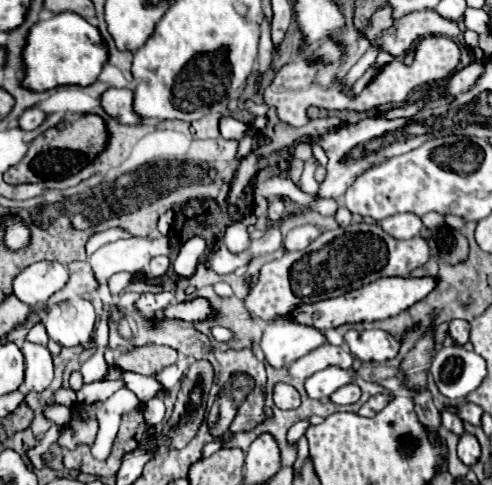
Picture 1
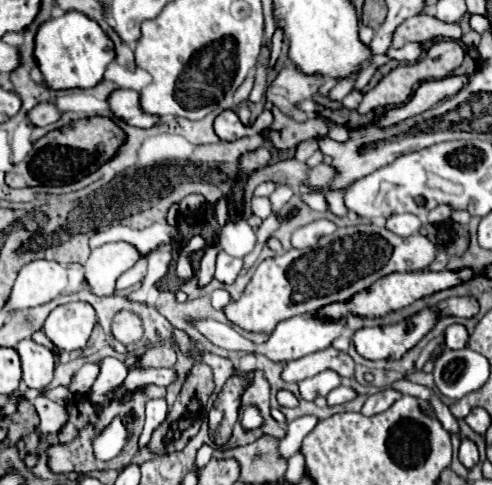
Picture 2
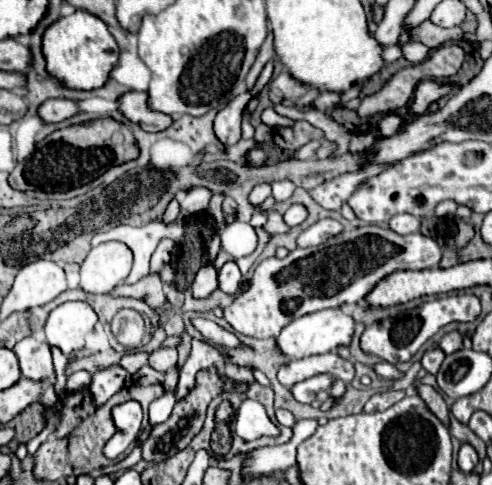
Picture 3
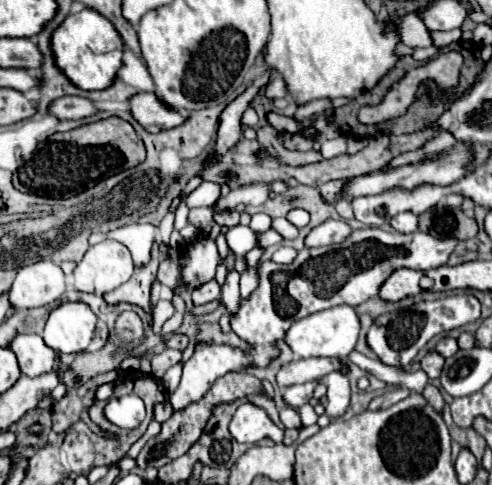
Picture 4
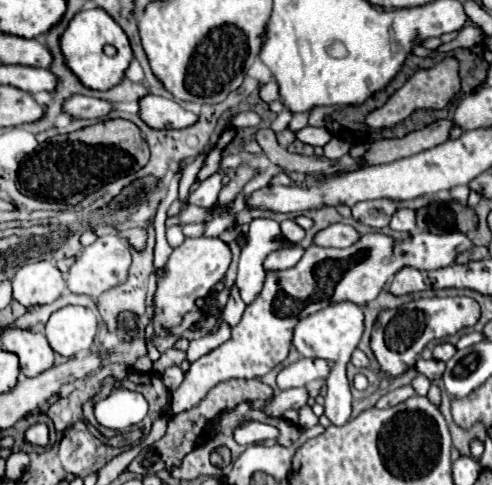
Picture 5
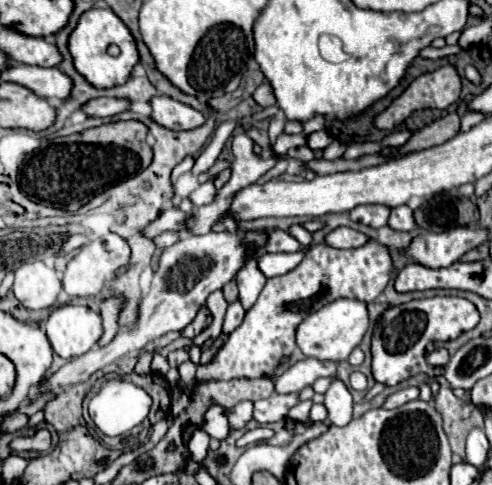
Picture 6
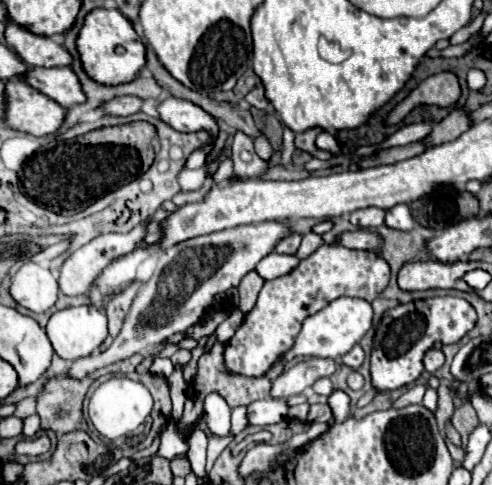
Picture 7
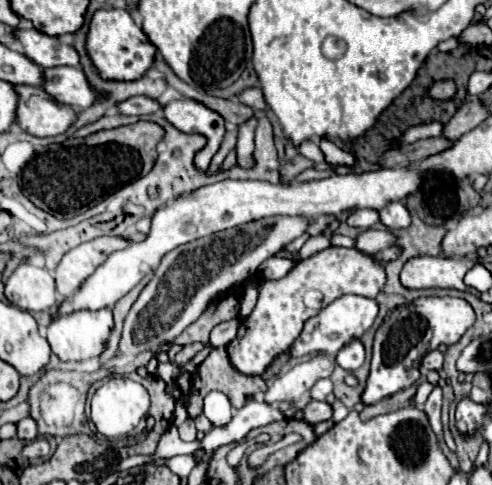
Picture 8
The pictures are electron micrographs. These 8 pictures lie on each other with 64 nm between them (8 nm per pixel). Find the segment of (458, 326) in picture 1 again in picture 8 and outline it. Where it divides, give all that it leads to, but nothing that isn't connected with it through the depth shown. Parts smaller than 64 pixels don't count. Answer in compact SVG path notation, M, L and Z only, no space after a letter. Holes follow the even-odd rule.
M432 350L432 352L428 352L428 354L424 356L422 366L424 366L426 370L440 370L440 368L442 368L442 362L444 362L442 352L440 352L440 350Z

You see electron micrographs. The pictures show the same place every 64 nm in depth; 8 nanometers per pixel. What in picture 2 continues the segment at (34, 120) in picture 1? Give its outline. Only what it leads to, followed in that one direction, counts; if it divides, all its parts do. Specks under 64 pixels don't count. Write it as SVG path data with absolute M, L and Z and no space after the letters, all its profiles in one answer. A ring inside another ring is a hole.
M50 102L38 104L28 112L28 120L32 126L48 126L48 124L56 122L58 118L60 118L60 112Z

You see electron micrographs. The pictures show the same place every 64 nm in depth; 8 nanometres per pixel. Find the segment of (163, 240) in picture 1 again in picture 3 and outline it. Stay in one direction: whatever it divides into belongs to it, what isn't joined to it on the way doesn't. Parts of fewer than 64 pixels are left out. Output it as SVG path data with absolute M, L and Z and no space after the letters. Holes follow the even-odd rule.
M104 242L90 250L80 266L80 284L86 292L112 292L132 270L132 250L122 242Z

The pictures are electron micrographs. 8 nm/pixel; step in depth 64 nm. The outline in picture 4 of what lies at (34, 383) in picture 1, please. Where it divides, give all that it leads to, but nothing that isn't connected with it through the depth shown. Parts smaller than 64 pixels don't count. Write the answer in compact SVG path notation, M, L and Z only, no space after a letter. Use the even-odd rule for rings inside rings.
M20 334L12 340L10 350L16 354L24 376L40 376L54 370L54 350L38 334Z

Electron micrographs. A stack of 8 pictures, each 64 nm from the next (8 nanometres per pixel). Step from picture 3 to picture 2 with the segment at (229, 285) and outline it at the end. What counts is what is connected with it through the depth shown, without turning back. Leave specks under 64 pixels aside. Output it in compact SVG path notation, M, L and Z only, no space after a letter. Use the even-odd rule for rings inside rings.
M224 250L218 252L216 256L216 272L214 272L214 278L224 282L224 284L230 284L236 280L238 272L242 268L242 258L234 258L234 256L228 256Z

